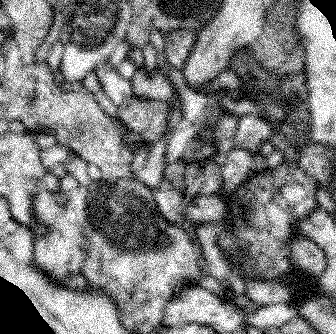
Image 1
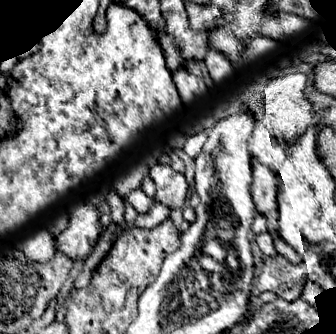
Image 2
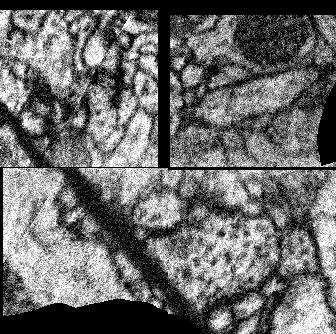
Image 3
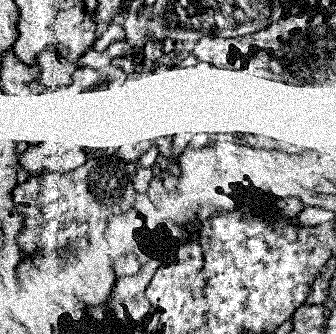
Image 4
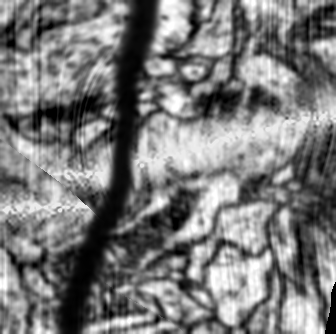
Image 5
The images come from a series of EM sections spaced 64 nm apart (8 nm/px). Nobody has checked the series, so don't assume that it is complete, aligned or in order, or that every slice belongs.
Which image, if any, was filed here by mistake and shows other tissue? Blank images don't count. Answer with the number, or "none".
none

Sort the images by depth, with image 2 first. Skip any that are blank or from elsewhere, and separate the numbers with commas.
2, 5, 4, 3, 1

